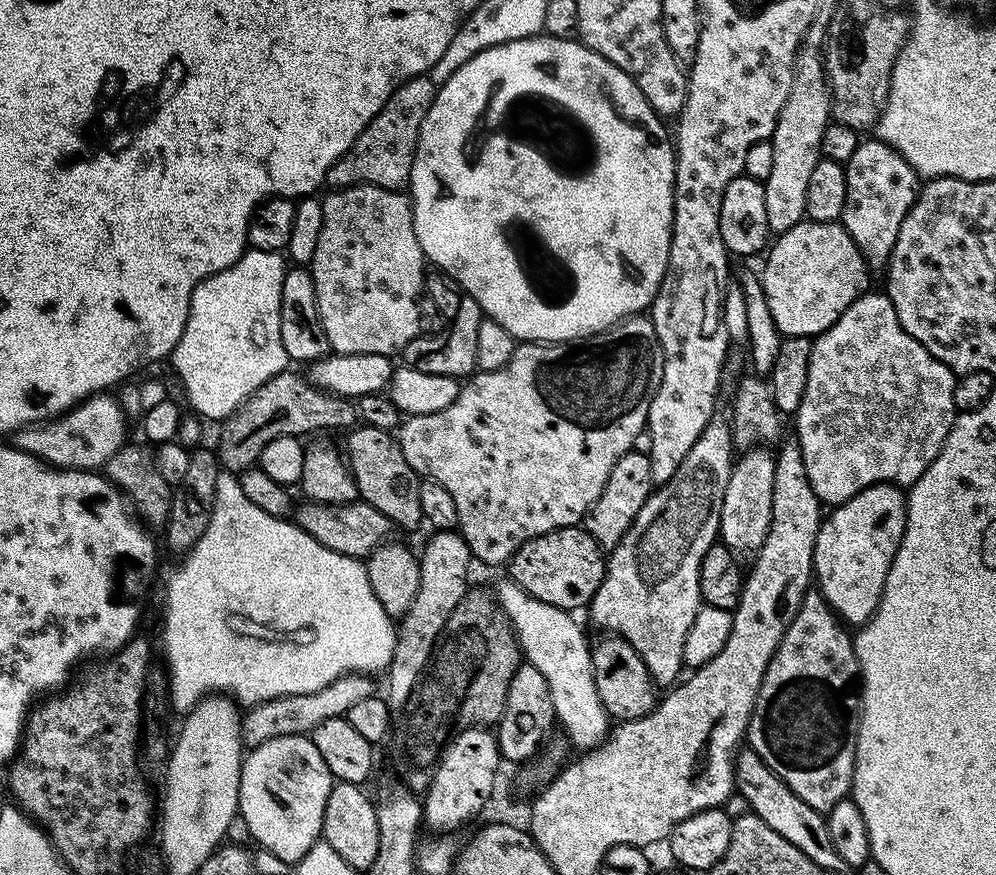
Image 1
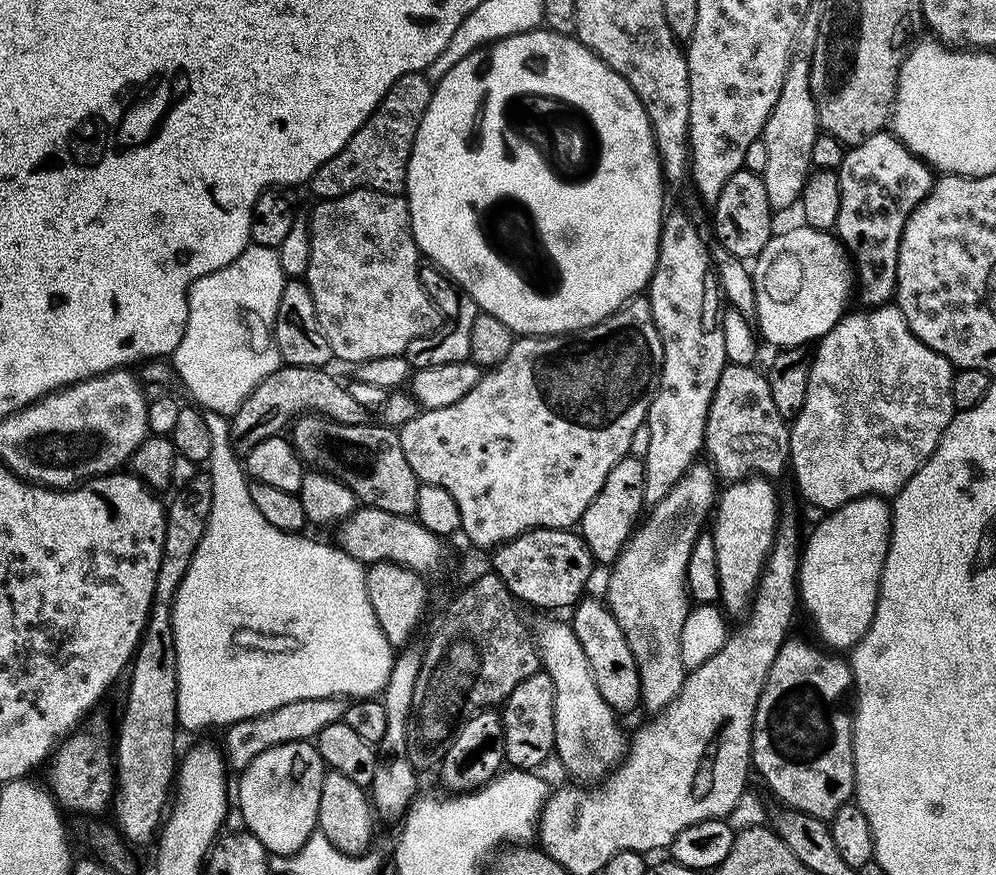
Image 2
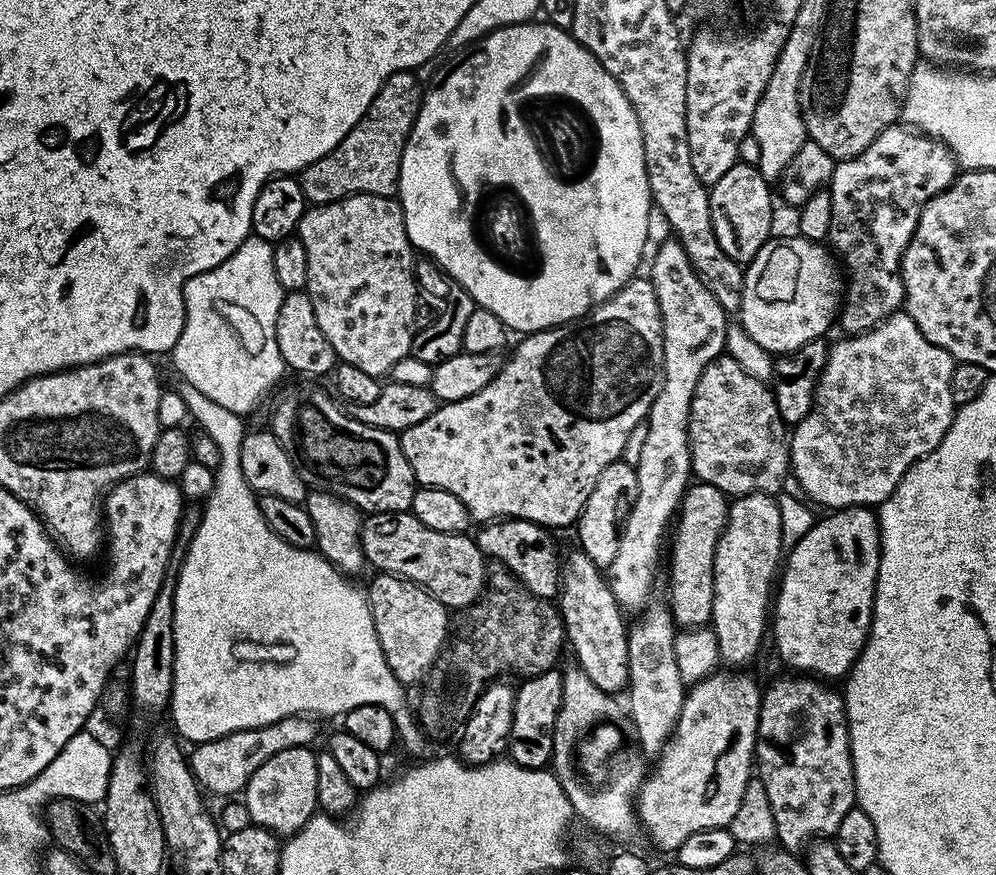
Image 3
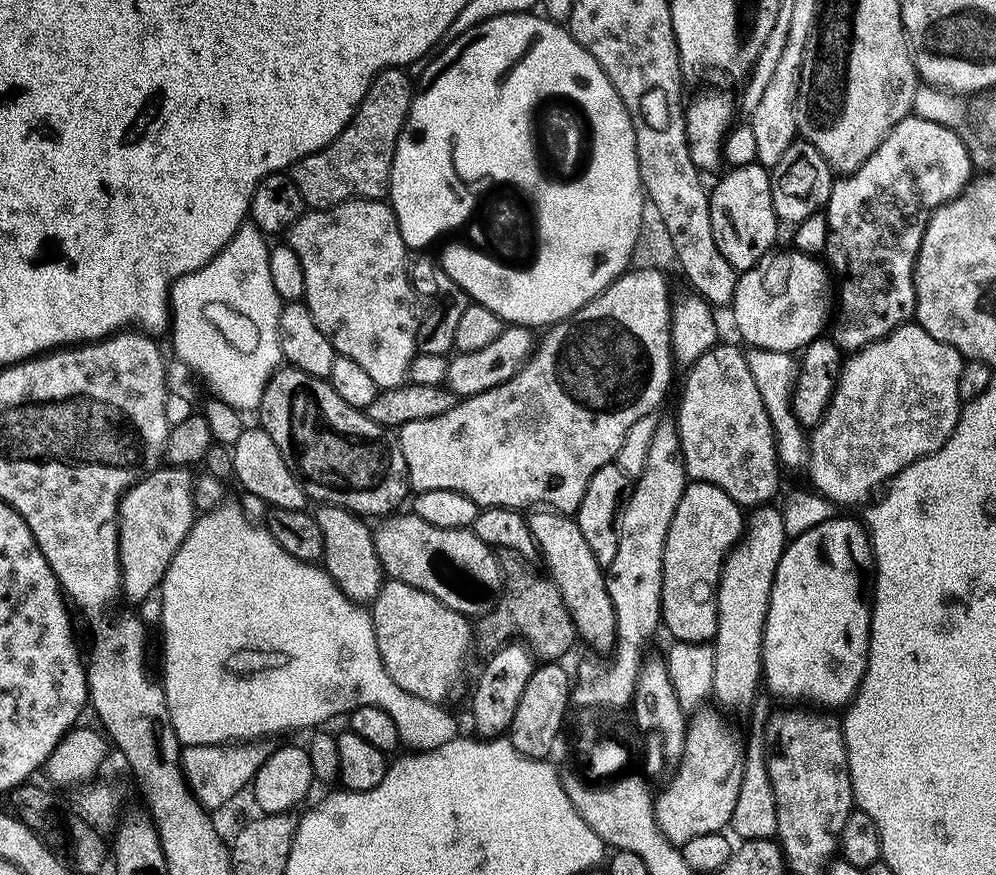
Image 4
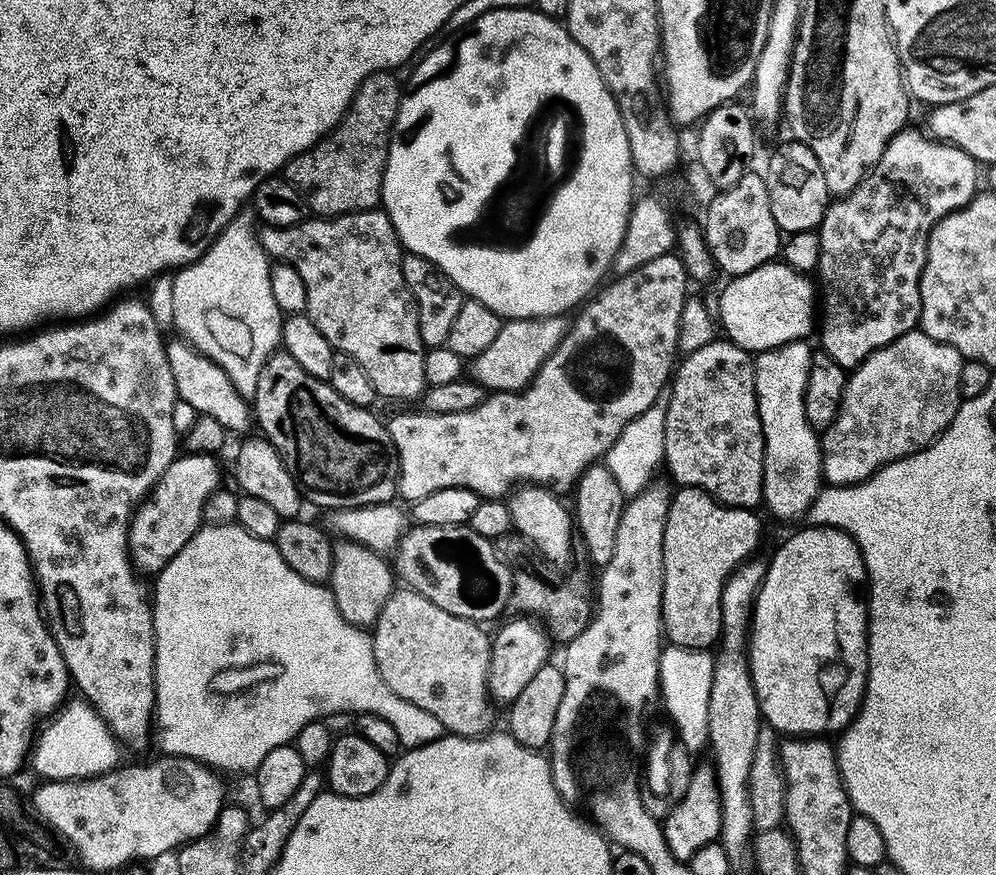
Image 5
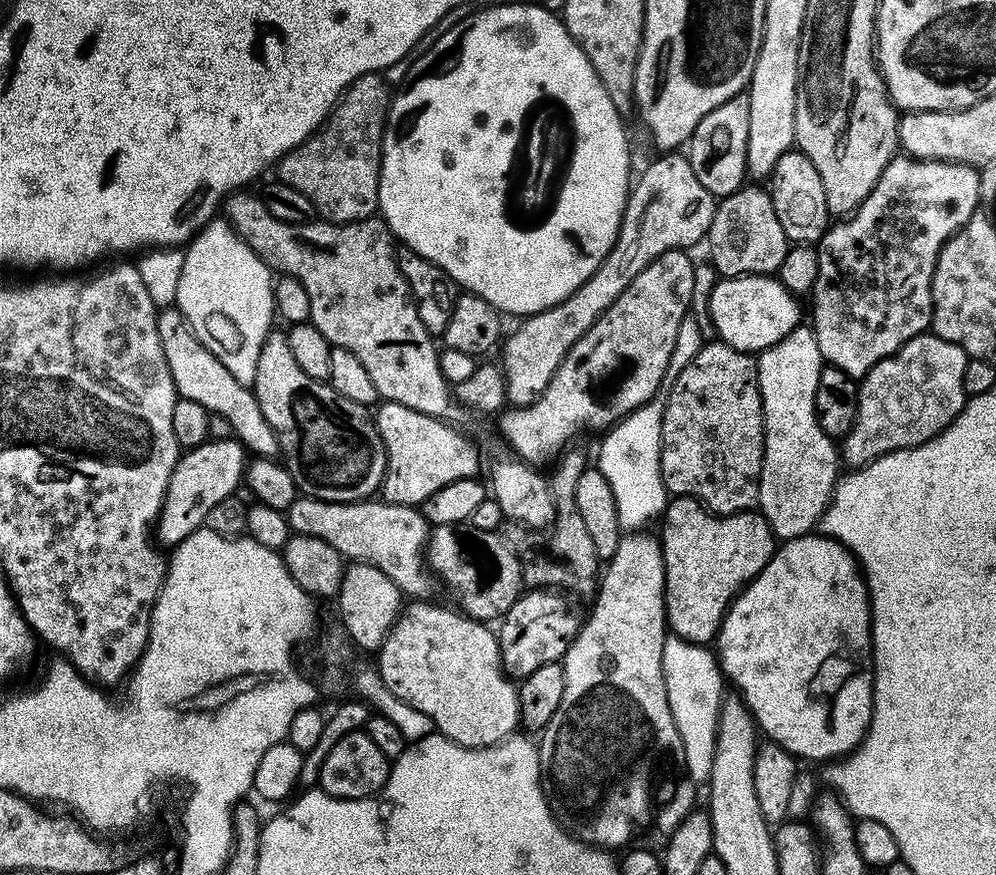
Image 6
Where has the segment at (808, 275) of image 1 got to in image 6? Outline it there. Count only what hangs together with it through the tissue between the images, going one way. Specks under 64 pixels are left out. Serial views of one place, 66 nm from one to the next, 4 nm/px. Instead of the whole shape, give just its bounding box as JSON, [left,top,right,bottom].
[707,275,800,354]

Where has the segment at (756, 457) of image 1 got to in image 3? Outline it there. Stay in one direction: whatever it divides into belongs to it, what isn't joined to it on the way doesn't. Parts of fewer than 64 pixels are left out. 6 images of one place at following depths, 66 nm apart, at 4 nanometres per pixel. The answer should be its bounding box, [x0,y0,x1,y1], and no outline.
[710,492,785,666]

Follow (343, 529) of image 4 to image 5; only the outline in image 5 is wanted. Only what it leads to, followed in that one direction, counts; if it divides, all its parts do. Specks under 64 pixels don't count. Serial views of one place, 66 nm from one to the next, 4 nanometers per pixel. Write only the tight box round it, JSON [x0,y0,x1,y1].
[330,539,398,630]

